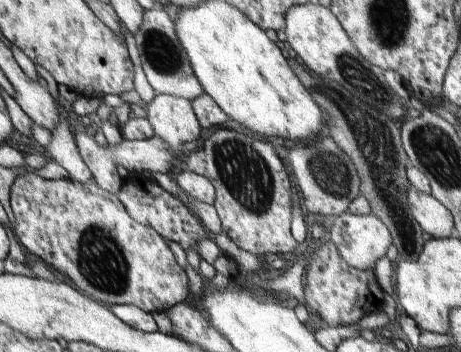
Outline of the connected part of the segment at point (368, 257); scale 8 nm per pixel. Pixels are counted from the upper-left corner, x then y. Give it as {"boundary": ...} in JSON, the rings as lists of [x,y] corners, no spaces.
{"boundary":[[[348,211],[342,216],[336,216],[330,233],[332,243],[339,245],[344,250],[344,257],[349,259],[348,263],[359,270],[372,269],[376,266],[376,261],[386,255],[388,247],[393,244],[391,230],[379,217],[370,213],[368,215],[354,215]]]}

